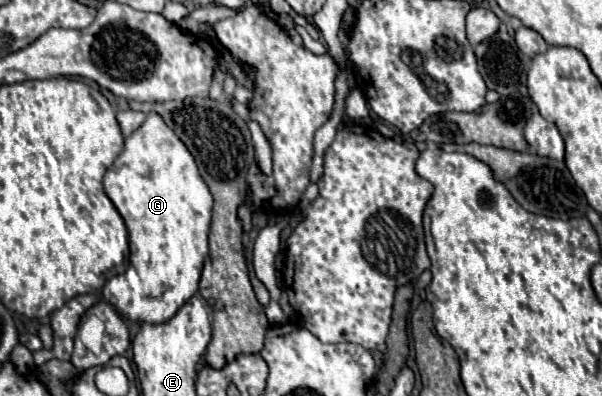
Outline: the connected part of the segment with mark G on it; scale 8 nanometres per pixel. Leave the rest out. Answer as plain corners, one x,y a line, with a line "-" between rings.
148,113
146,121
124,141
122,153
110,165
104,175
104,191
122,215
128,227
130,243
130,267
106,281
102,289
102,299
114,305
122,315
132,321
162,323
168,321
192,295
198,291
198,281
202,273
204,259
208,255
208,229
212,213
212,195
200,177
196,161
178,135
158,117
158,113

